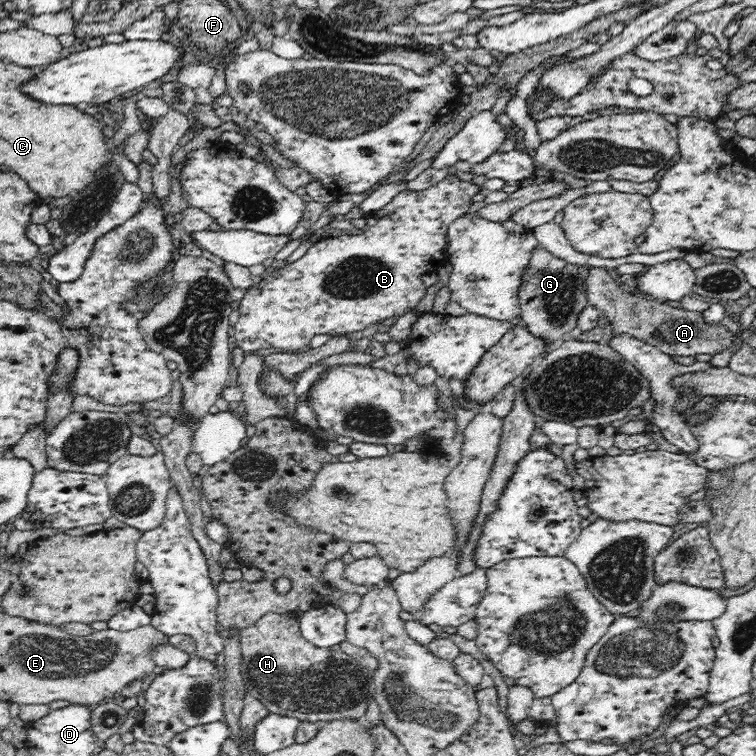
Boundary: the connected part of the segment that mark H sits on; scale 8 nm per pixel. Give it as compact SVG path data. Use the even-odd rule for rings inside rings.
M268 612L241 629L239 637L245 688L270 713L306 722L363 720L374 696L374 672L349 654L318 648L308 642L302 636L298 619Z

